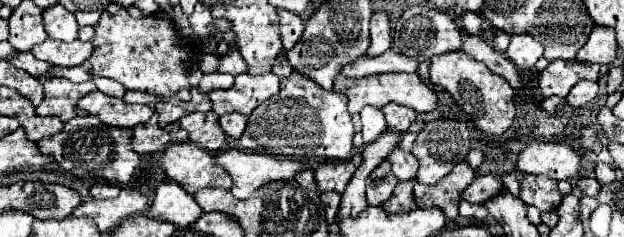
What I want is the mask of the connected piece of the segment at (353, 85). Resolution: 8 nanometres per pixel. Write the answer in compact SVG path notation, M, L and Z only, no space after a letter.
M383 73L383 75L369 75L369 77L363 77L363 79L349 79L349 77L337 75L333 91L341 91L349 97L349 113L351 115L359 113L365 105L383 107L391 101L401 103L405 107L411 107L419 113L427 113L427 111L433 111L437 107L437 95L439 95L417 73Z

